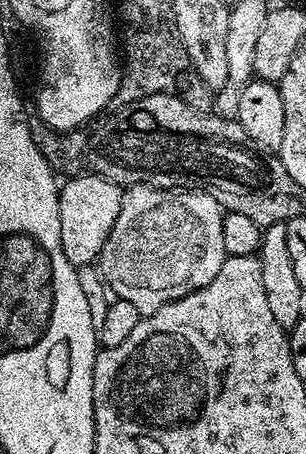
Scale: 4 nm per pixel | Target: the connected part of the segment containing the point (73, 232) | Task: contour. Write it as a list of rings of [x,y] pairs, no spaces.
[[[80,174],[62,181],[59,190],[59,209],[61,210],[61,248],[65,250],[65,258],[76,266],[91,266],[96,263],[109,238],[109,230],[113,230],[113,222],[117,222],[117,214],[121,210],[124,189],[120,185],[106,180],[104,176]]]

